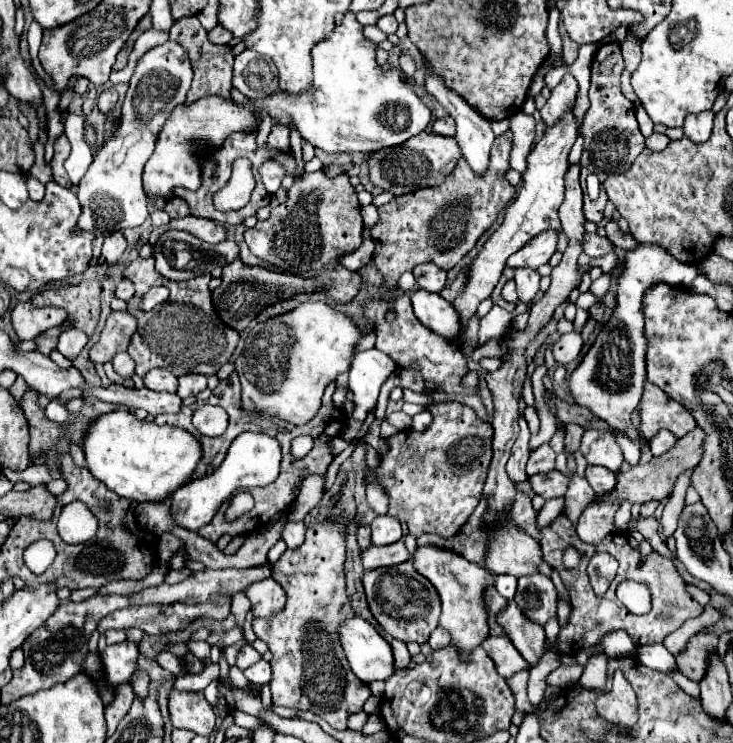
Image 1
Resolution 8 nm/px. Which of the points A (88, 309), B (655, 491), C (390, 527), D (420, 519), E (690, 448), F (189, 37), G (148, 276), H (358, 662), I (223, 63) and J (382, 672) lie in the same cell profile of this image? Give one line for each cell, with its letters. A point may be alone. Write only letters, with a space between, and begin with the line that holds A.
A
B E
C
D
F I
G
H J

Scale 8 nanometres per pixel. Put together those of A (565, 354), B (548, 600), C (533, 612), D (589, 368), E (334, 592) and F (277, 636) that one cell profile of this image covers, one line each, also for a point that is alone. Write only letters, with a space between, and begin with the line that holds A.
A
B C
D
E F

